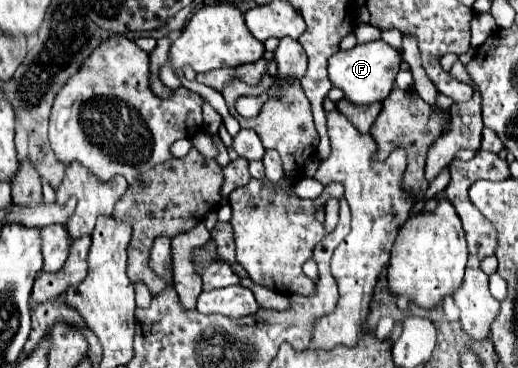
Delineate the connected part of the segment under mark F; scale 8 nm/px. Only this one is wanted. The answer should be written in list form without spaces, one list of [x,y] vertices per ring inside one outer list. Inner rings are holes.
[[[370,41],[352,47],[350,51],[338,51],[328,59],[328,77],[334,87],[344,91],[344,97],[354,105],[382,103],[394,87],[394,77],[400,69],[400,53],[384,41]]]

